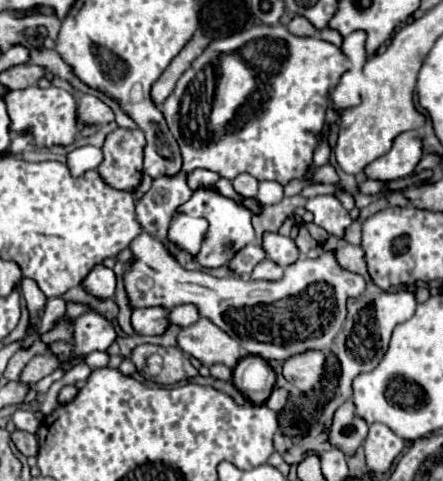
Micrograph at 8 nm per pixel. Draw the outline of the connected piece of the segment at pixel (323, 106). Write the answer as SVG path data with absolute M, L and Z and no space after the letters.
M260 24L228 38L214 40L182 74L174 92L162 104L162 114L182 152L182 168L174 178L154 178L150 190L136 200L138 224L168 244L166 230L176 208L192 195L186 179L196 168L214 170L228 180L234 180L242 172L252 174L256 180L274 180L282 186L294 178L304 180L312 168L312 152L320 142L330 96L348 70L350 60L340 48L320 38L294 36L286 26Z

